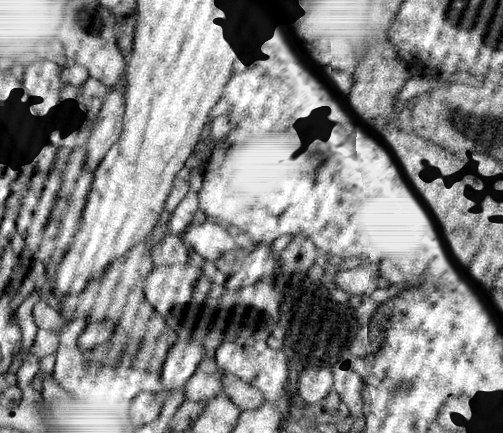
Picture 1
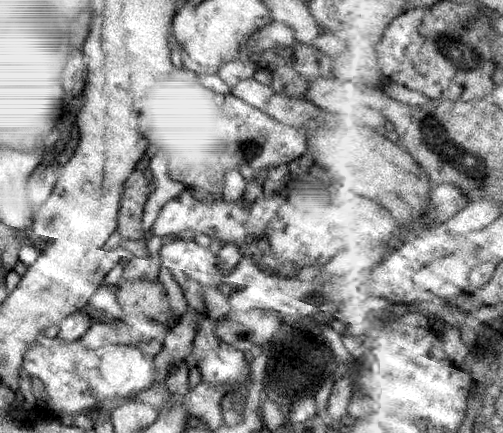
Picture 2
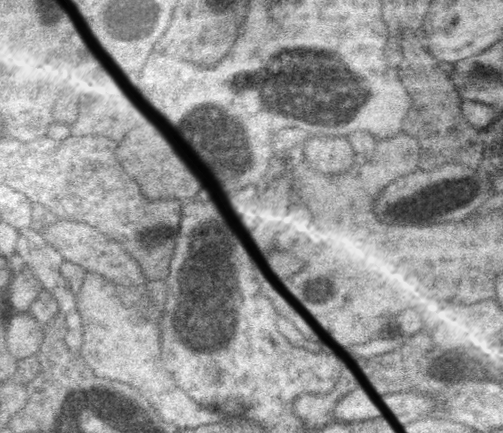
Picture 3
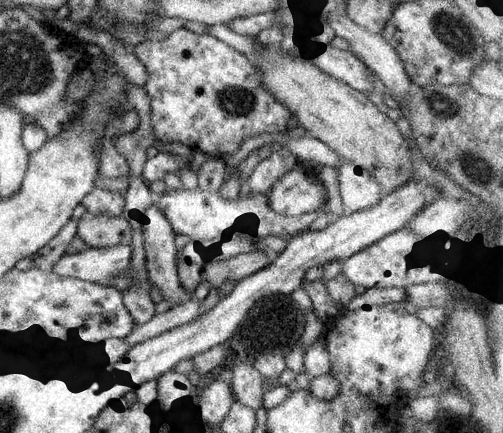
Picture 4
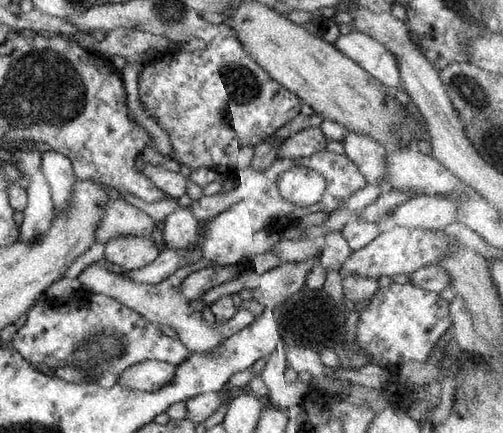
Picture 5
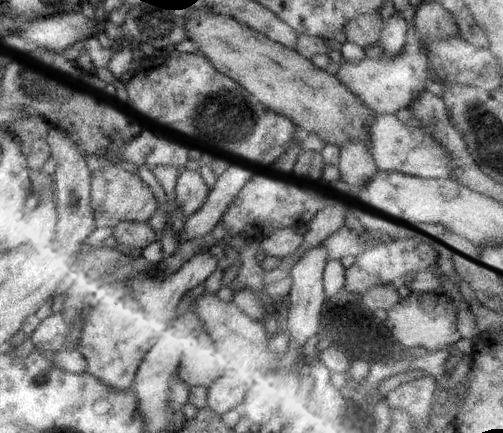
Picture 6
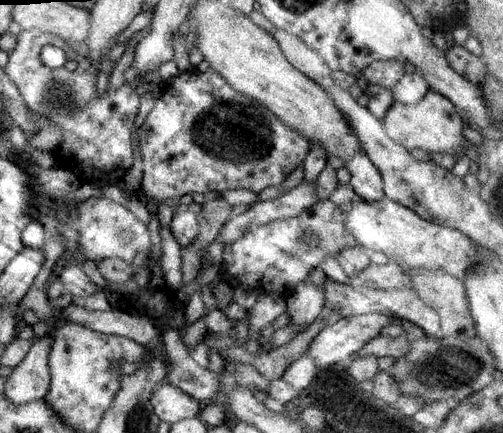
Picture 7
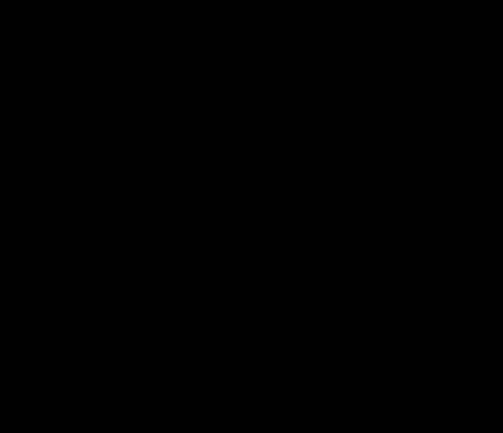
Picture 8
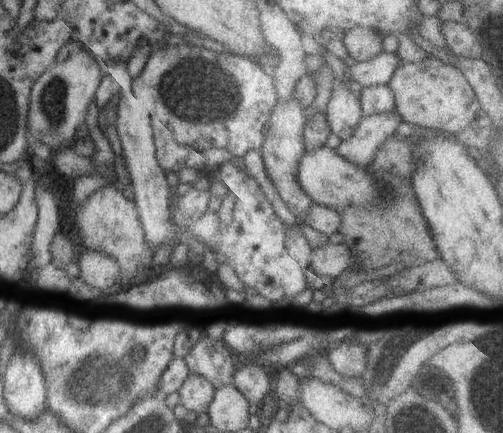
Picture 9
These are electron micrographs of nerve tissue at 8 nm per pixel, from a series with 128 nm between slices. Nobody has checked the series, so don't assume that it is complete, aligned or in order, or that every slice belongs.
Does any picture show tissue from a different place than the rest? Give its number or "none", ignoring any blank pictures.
3

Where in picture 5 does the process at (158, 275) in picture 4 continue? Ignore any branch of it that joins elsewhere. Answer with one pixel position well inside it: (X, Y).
(181, 230)

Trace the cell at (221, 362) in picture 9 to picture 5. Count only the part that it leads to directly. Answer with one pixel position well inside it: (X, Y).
(150, 375)

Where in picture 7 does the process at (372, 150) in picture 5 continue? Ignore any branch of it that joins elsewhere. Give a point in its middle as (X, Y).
(366, 180)

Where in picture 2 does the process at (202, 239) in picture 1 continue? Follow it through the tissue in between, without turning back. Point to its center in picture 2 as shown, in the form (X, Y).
(185, 258)

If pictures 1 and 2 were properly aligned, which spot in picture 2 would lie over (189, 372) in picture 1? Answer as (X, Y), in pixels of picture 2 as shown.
(165, 389)

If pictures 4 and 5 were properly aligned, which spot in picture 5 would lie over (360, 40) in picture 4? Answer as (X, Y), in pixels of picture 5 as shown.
(371, 21)

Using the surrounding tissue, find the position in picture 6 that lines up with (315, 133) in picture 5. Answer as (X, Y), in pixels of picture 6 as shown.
(314, 164)

